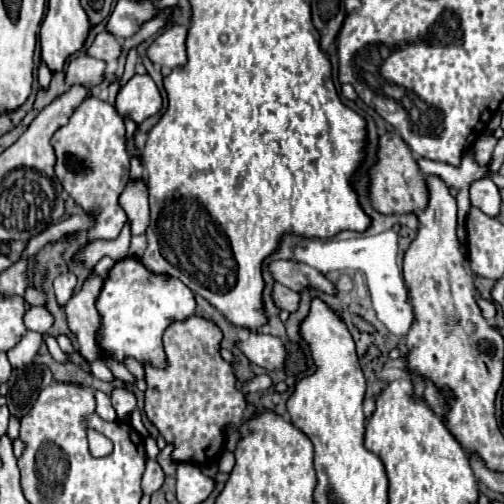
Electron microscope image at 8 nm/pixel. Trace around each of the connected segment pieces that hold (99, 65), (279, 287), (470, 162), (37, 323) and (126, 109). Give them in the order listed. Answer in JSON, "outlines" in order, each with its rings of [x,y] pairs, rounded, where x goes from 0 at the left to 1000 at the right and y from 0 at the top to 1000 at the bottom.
{"outlines":[[[[157,107],[157,111],[141,115],[133,127],[129,167],[133,171],[145,171],[145,167],[188,171],[204,159],[204,147],[208,147],[208,123],[181,115],[173,107]]],[[[546,563],[546,567],[542,567],[538,591],[542,591],[546,607],[554,607],[558,615],[569,615],[569,619],[589,615],[593,583],[589,583],[589,579],[581,579],[581,575],[569,575],[562,563]]],[[[927,310],[911,329],[895,329],[895,325],[883,325],[883,321],[863,321],[863,317],[851,317],[851,313],[827,313],[827,325],[831,325],[839,349],[863,345],[875,357],[883,357],[891,369],[911,373],[911,393],[907,393],[907,413],[911,413],[907,417],[907,433],[911,433],[907,472],[911,472],[911,484],[915,484],[915,500],[923,504],[923,433],[931,425],[931,413],[935,413],[927,373],[931,373],[931,365],[938,357],[962,353],[966,329],[950,333],[938,310]]],[[[58,607],[58,615],[50,619],[50,647],[54,655],[85,663],[105,647],[105,623],[89,607]]],[[[268,147],[228,190],[228,214],[244,234],[280,246],[319,218],[319,187],[296,147]]]]}

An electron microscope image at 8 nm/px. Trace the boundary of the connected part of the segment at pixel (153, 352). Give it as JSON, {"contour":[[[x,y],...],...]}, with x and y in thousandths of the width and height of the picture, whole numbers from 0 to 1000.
{"contour":[[[244,512],[236,516],[216,548],[204,560],[196,595],[192,595],[192,615],[204,631],[204,667],[200,667],[200,690],[208,702],[224,702],[224,710],[244,714],[248,706],[264,706],[276,718],[296,718],[304,726],[327,726],[323,710],[323,687],[319,687],[319,667],[323,655],[335,647],[339,635],[363,635],[387,619],[387,591],[383,579],[351,552],[339,548],[319,548],[319,544],[300,544],[272,512]]]}

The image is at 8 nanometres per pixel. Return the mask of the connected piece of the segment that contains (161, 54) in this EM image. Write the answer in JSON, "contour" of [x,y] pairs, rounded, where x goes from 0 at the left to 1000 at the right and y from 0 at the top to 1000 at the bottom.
{"contour":[[[343,52],[319,63],[292,95],[296,119],[315,135],[351,135],[371,123],[367,107],[371,52]]]}

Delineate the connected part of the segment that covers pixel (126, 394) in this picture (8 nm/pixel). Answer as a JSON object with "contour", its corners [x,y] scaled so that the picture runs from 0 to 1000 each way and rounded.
{"contour":[[[252,766],[224,770],[220,794],[224,794],[224,810],[232,813],[232,833],[248,833],[248,825],[256,825],[260,813],[268,810],[268,802],[272,802],[268,782]]]}

